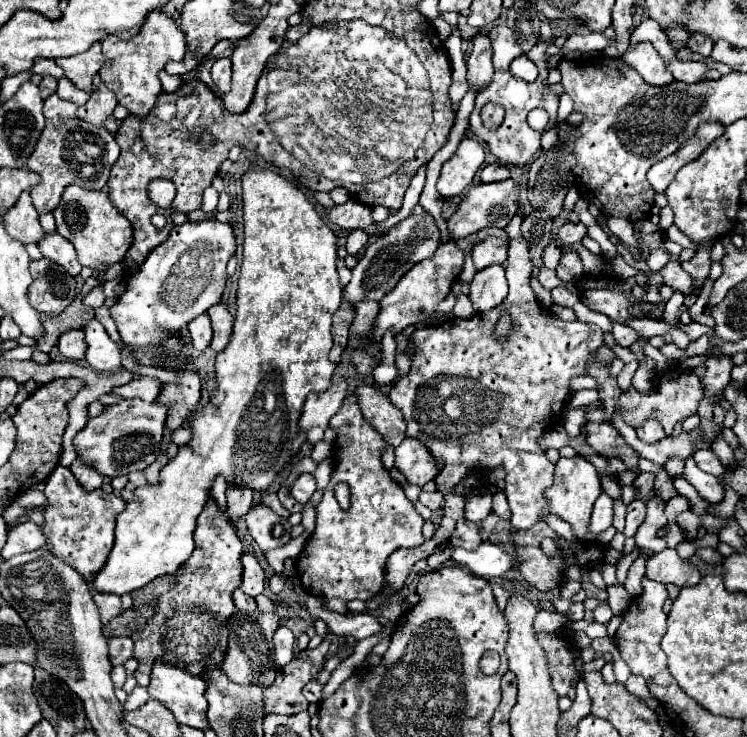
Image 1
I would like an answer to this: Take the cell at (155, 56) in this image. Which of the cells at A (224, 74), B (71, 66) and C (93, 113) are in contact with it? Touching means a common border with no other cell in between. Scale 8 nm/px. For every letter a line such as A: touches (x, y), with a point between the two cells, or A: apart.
A: apart
B: touches (104, 55)
C: touches (109, 88)

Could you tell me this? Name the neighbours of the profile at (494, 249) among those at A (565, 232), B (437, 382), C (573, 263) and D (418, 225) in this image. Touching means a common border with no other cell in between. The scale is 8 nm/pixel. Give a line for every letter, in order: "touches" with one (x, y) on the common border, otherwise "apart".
A: apart
B: touches (507, 252)
C: apart
D: apart

